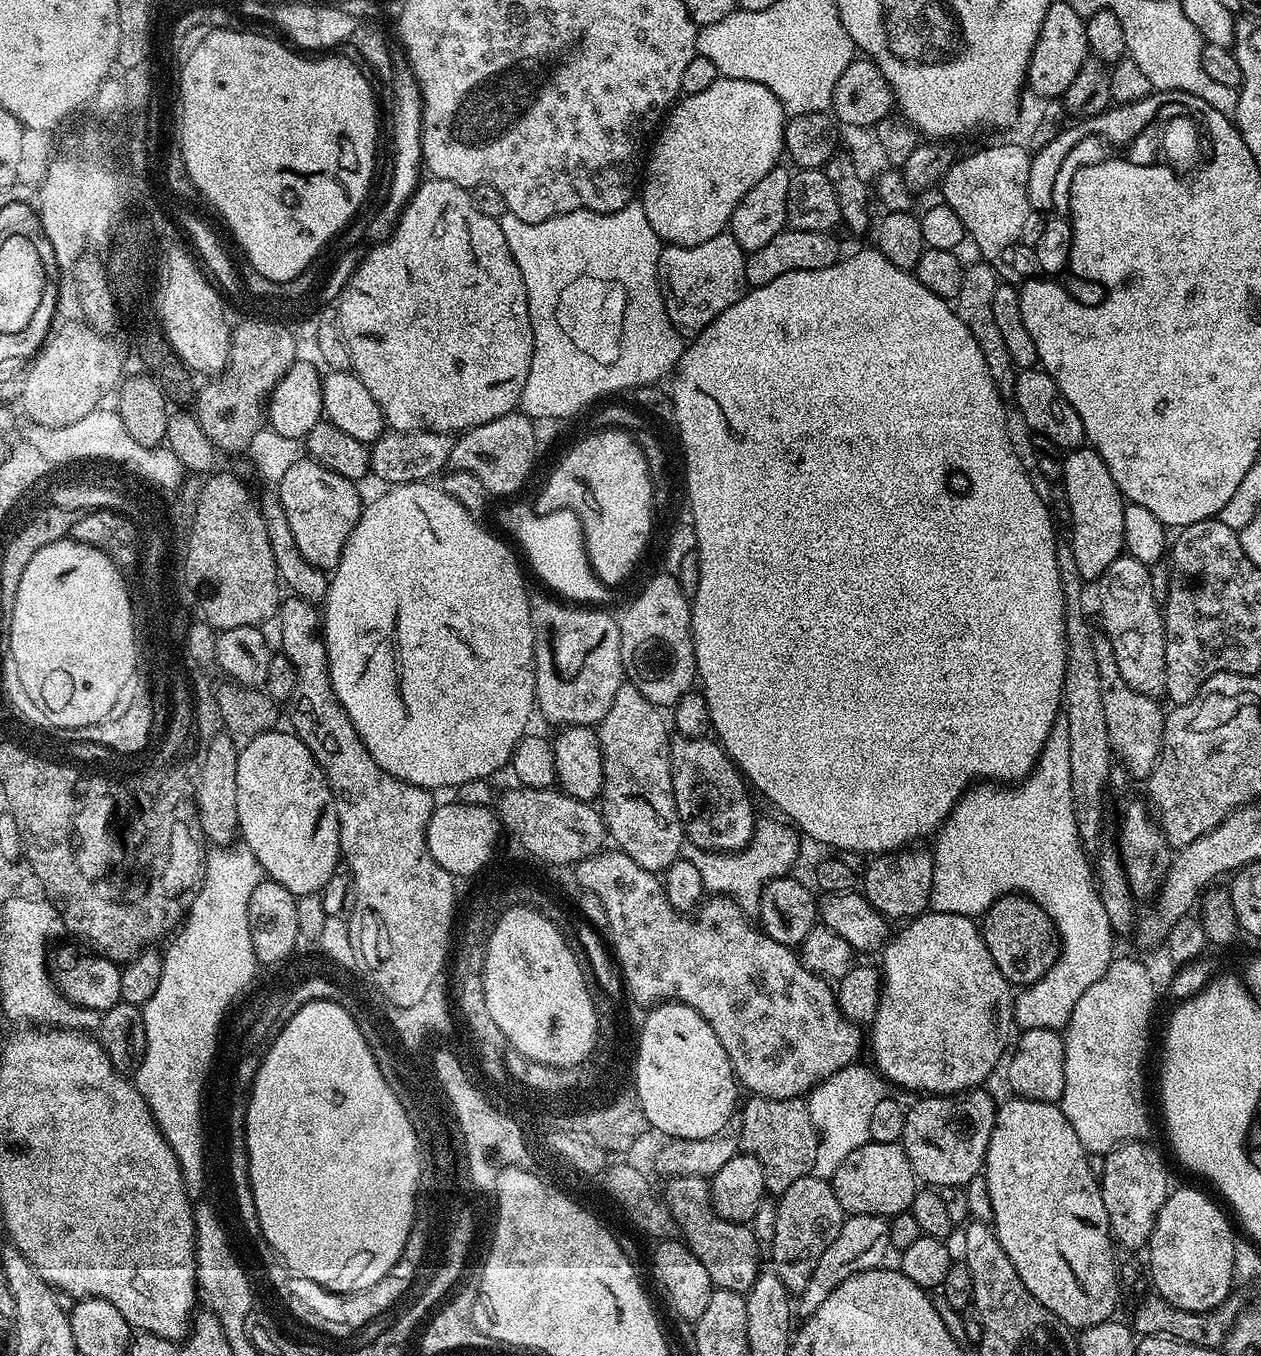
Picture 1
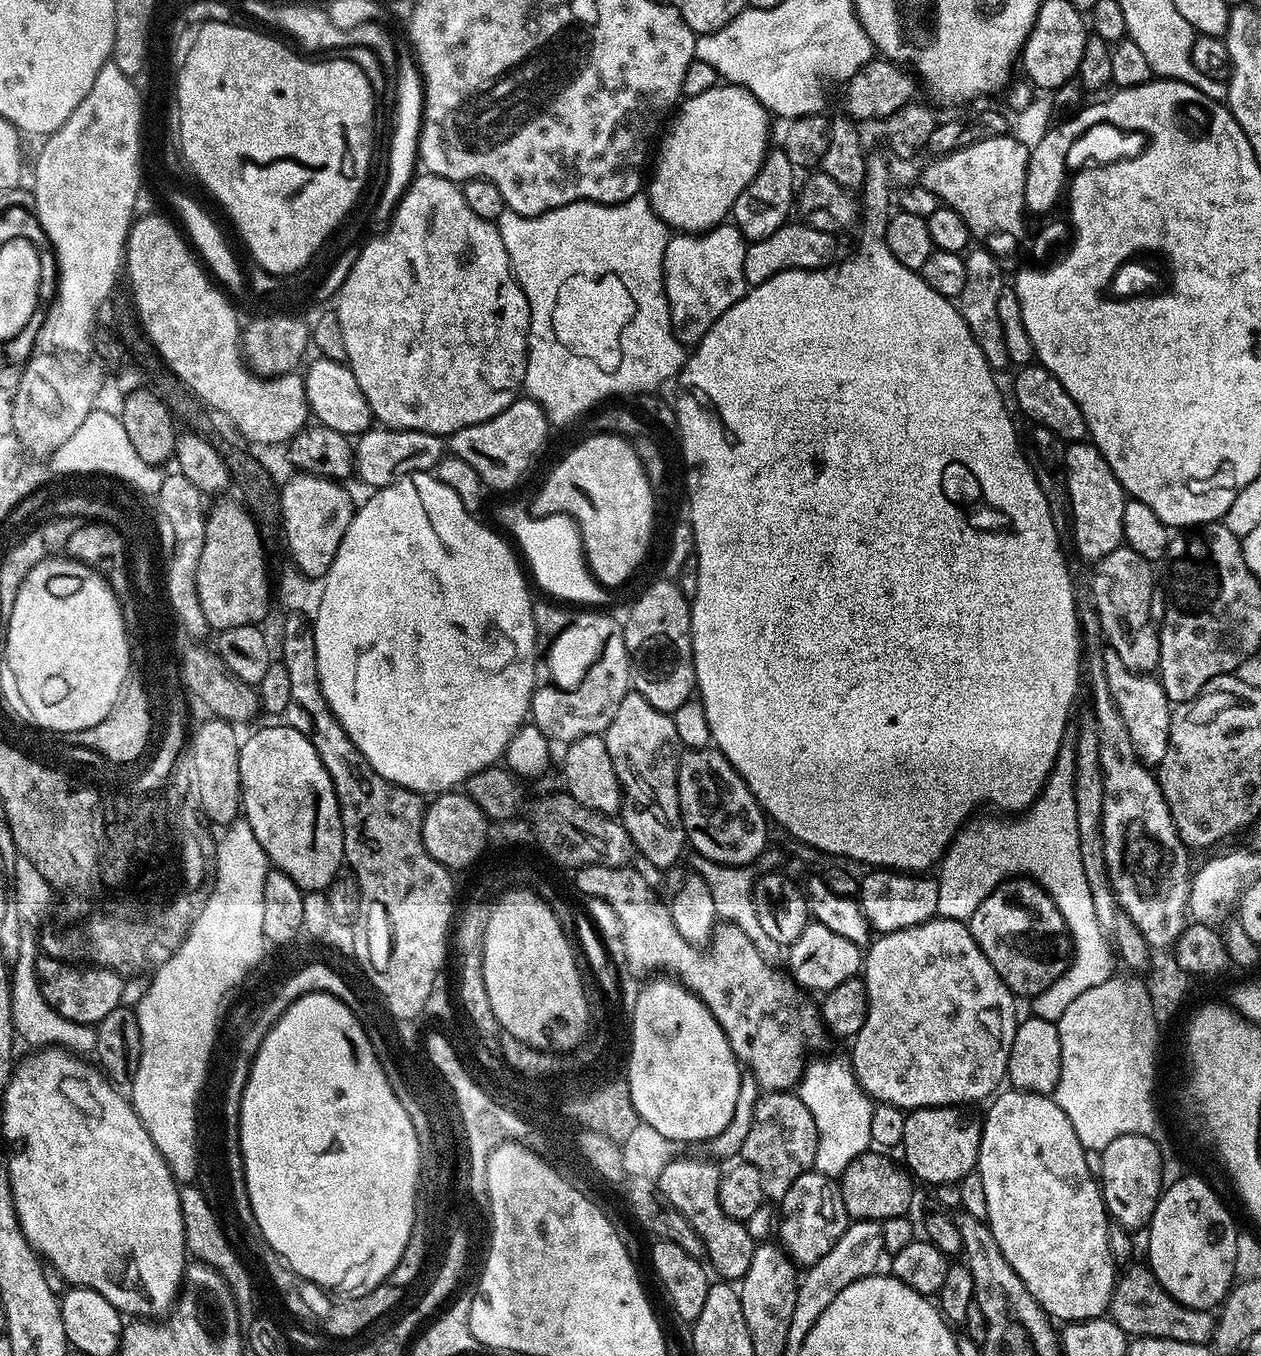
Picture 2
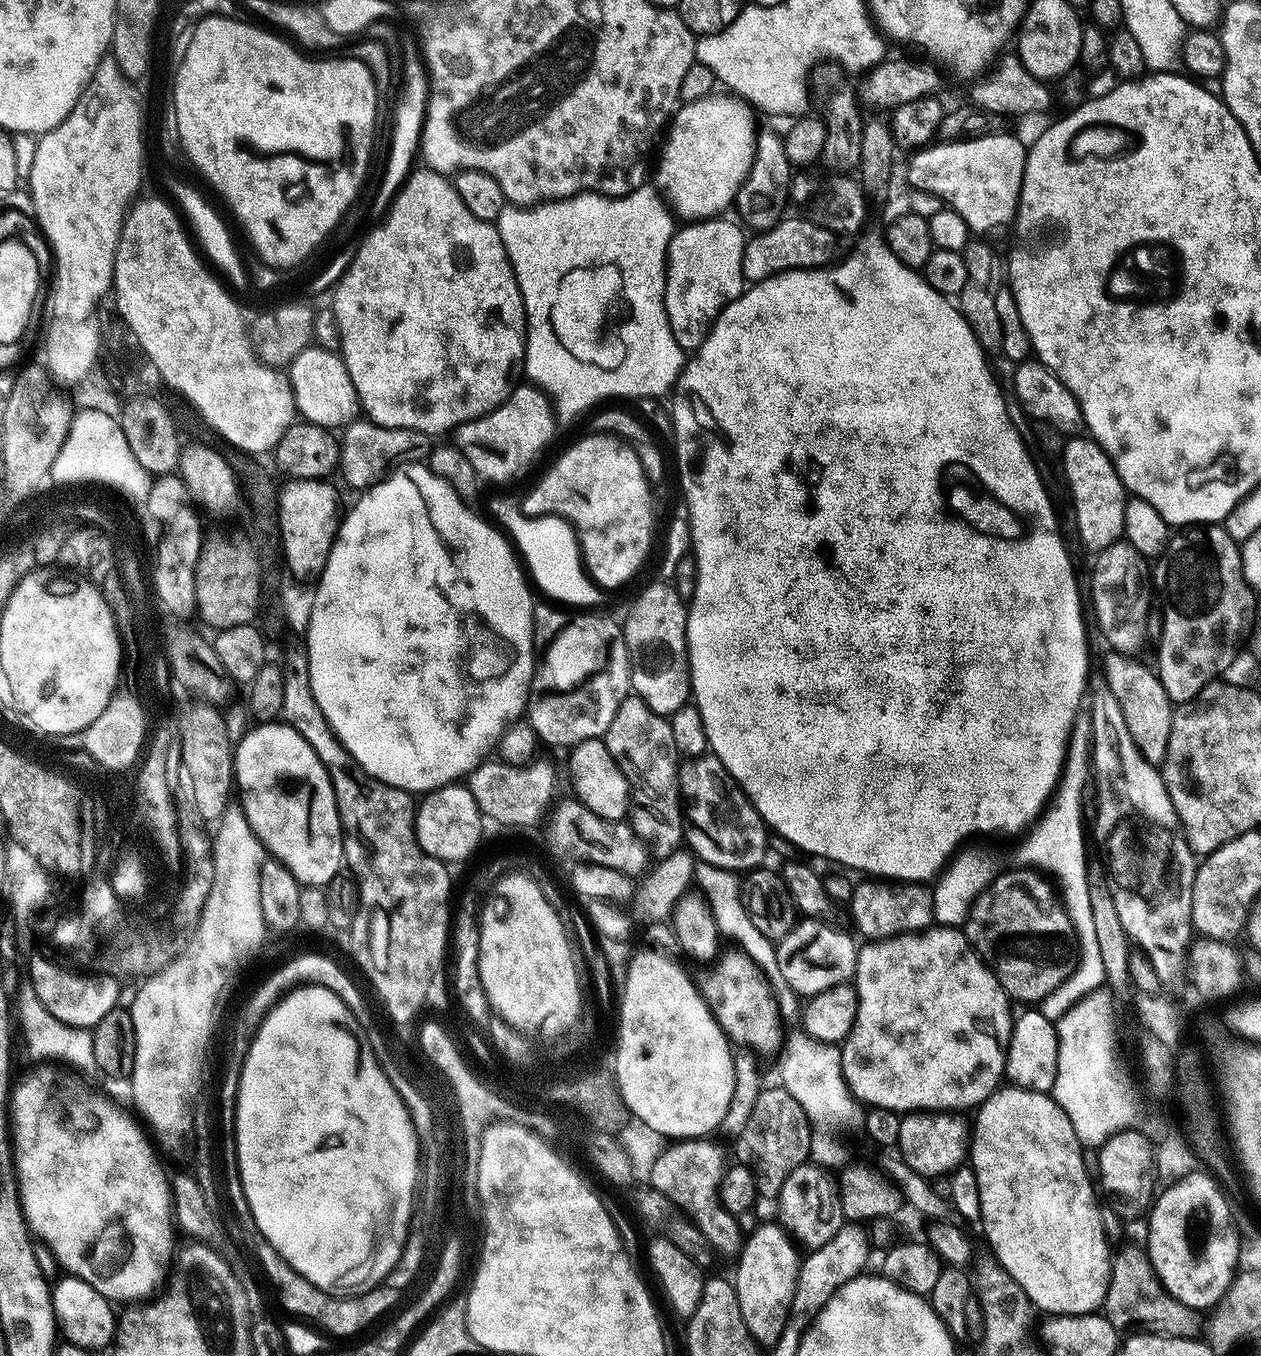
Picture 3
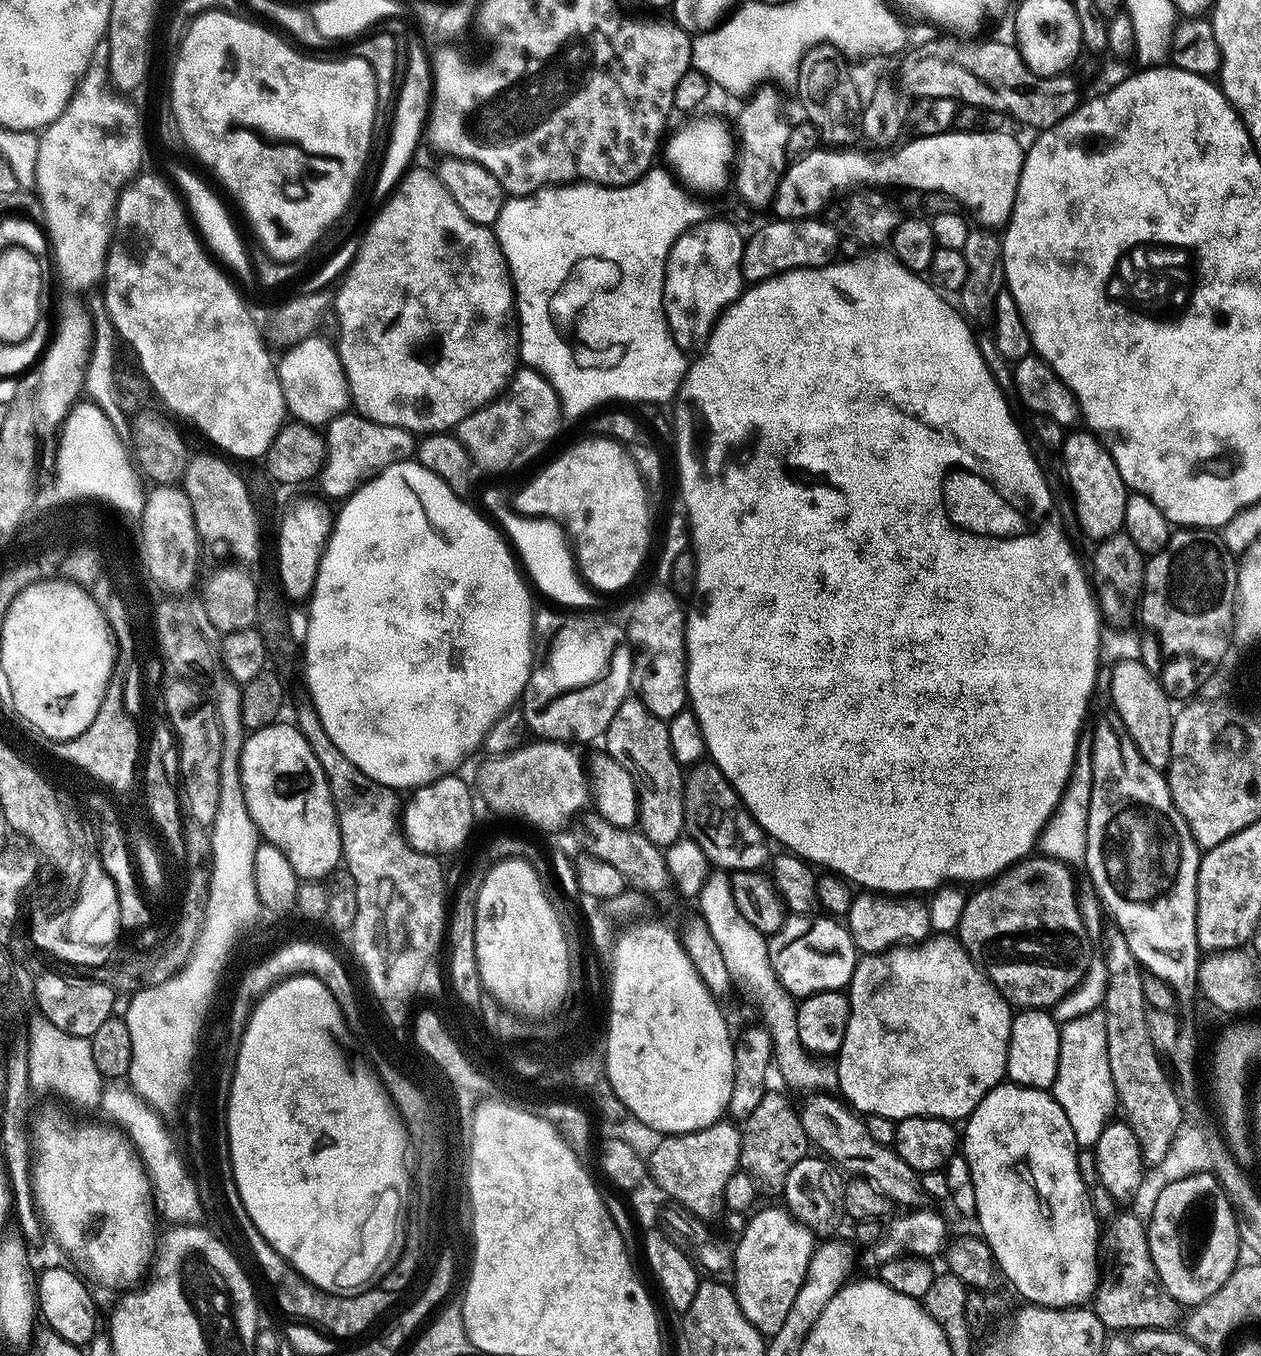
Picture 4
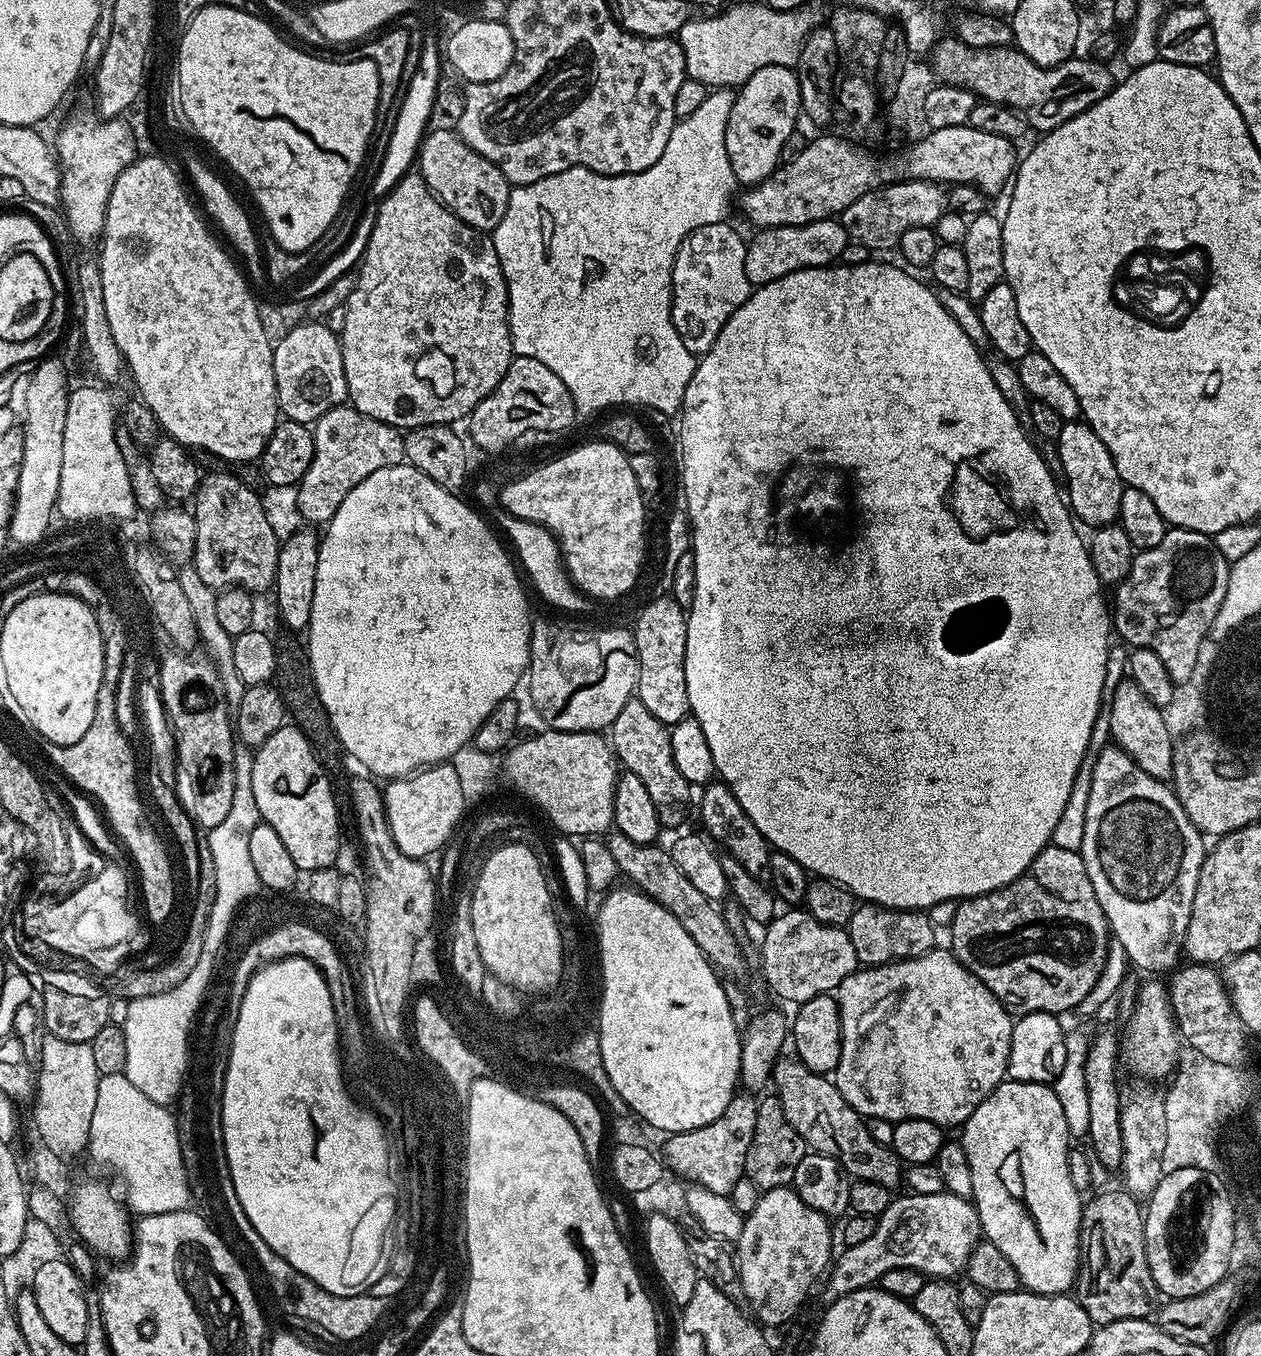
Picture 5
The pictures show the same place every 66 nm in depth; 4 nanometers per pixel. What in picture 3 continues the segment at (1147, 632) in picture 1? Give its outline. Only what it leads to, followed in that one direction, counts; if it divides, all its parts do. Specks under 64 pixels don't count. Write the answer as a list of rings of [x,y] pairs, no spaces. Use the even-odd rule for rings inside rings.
[[[1123,538],[1095,553],[1093,560],[1096,561],[1092,564],[1090,608],[1096,611],[1095,627],[1103,632],[1115,651],[1128,654],[1136,650],[1132,648],[1145,646],[1150,609],[1147,584],[1149,561]]]

